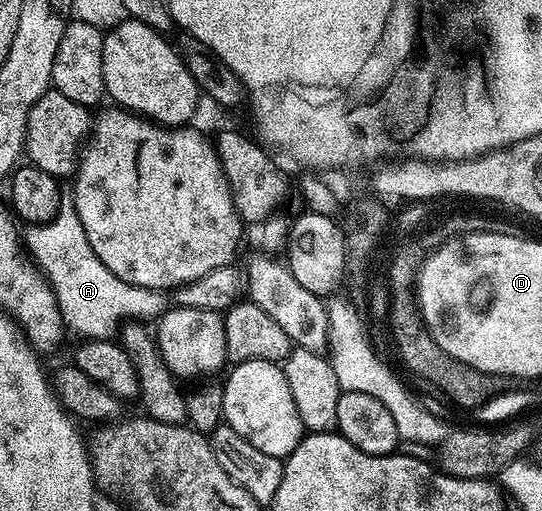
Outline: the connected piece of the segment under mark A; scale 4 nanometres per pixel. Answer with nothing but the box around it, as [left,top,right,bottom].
[23,189,167,340]

